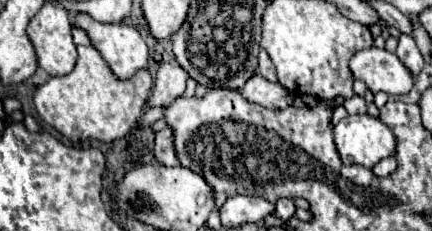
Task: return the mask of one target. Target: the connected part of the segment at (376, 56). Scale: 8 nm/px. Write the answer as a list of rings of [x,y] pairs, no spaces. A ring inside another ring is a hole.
[[[380,47],[354,53],[350,59],[350,71],[356,79],[362,79],[372,93],[384,91],[392,97],[400,97],[414,87],[414,75],[402,65],[398,55]]]

